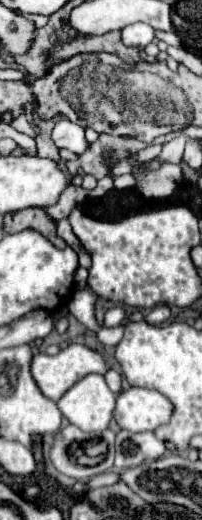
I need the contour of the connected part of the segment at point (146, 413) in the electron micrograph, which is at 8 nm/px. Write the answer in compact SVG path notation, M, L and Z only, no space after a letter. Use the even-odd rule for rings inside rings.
M129 388L117 396L115 422L131 432L155 430L169 422L173 404L157 390Z

